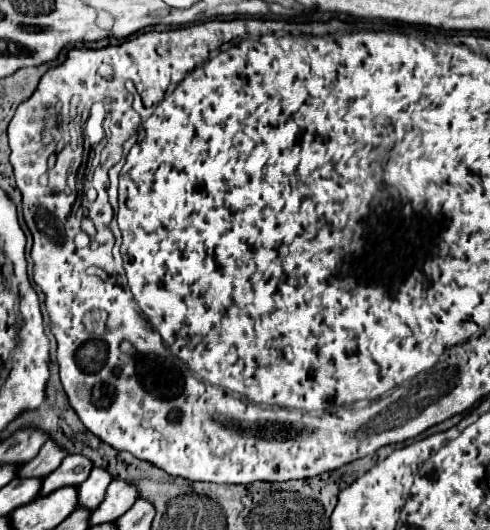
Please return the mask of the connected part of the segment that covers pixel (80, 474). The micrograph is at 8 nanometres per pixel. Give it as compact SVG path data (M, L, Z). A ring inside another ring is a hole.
M81 454L65 456L63 462L59 464L59 468L55 468L51 474L47 474L41 480L39 496L47 496L65 486L81 486L81 482L87 480L91 468L93 468L91 462L87 458L83 458Z

